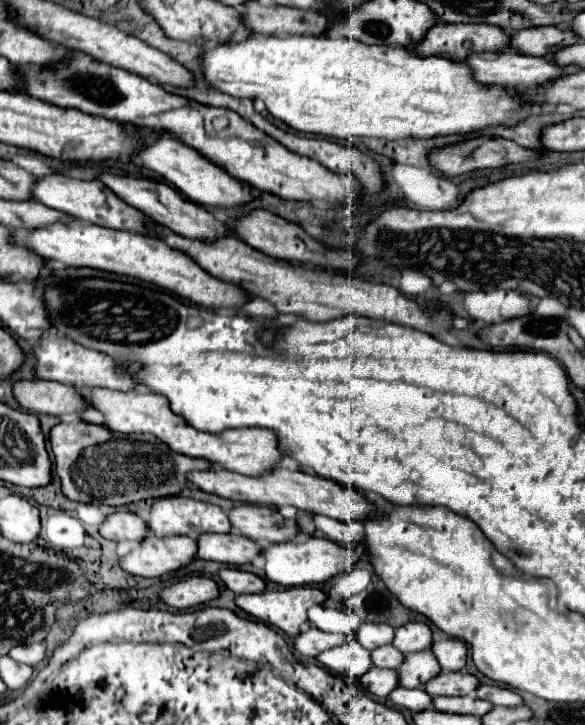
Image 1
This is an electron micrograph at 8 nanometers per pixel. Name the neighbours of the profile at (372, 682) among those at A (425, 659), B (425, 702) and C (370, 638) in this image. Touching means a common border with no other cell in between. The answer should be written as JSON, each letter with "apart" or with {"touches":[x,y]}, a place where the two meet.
{"A":{"touches":[396,677]},"B":{"touches":[391,690]},"C":"apart"}

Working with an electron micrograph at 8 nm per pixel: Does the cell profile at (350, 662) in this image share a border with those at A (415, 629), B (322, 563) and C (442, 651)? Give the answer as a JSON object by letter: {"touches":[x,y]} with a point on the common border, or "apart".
{"A":"apart","B":"apart","C":"apart"}

